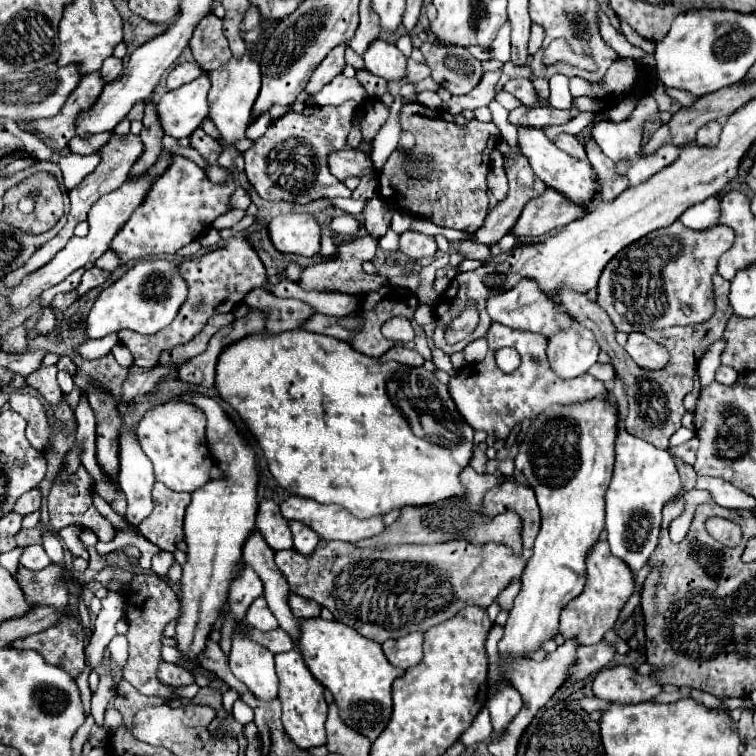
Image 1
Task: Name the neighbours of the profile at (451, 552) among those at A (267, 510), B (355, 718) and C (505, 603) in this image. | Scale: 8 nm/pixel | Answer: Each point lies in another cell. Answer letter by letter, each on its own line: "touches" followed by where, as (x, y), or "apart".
A: touches (284, 549)
B: touches (357, 632)
C: touches (507, 586)

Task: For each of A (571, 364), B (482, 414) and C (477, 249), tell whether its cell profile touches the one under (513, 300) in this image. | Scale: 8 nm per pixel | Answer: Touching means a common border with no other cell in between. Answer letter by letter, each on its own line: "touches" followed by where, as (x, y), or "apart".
A: touches (562, 329)
B: touches (520, 330)
C: apart

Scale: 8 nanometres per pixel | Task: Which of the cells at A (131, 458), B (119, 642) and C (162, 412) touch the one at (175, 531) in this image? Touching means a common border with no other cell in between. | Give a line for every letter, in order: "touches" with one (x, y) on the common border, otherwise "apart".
A: touches (153, 506)
B: apart
C: touches (172, 489)

